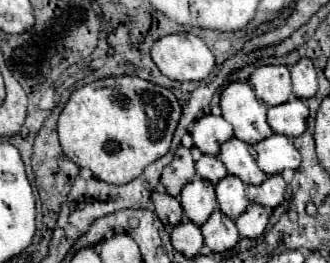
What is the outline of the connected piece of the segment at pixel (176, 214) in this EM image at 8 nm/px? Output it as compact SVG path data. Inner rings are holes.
M153 193L151 195L151 201L155 205L155 213L157 217L163 221L163 223L169 223L169 225L177 225L183 217L183 207L179 203L177 197L171 197L169 193Z

